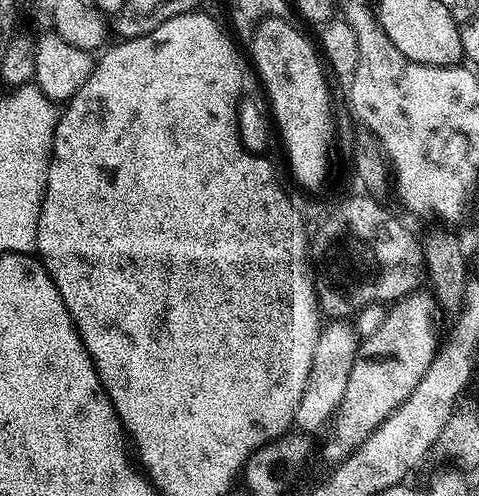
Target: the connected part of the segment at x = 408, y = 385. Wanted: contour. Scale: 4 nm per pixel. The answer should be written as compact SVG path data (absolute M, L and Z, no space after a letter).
M429 291L410 292L387 311L384 322L380 322L380 330L376 330L376 334L365 337L359 343L352 374L348 374L348 390L344 390L344 398L332 417L334 433L326 444L328 455L338 456L337 458L349 456L406 401L412 390L416 390L420 378L424 378L428 366L434 361L435 352L440 347L440 335L438 336L437 330L434 329L434 310L436 311L436 301Z

